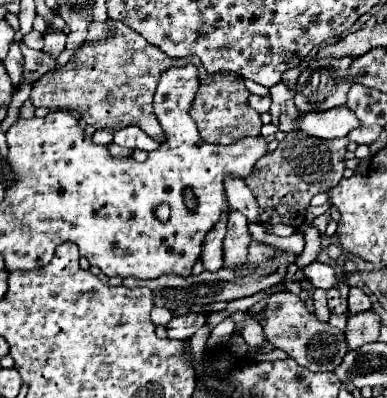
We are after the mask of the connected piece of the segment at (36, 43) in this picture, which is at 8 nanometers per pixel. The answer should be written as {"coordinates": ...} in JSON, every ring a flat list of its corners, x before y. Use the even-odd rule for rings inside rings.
{"coordinates":[[30,31,28,35,24,35,24,37,22,37,22,43,24,43,26,47,30,47,30,49,36,49,36,51,40,51,40,49,44,47,44,43,42,43,42,33,38,33,38,31]]}

